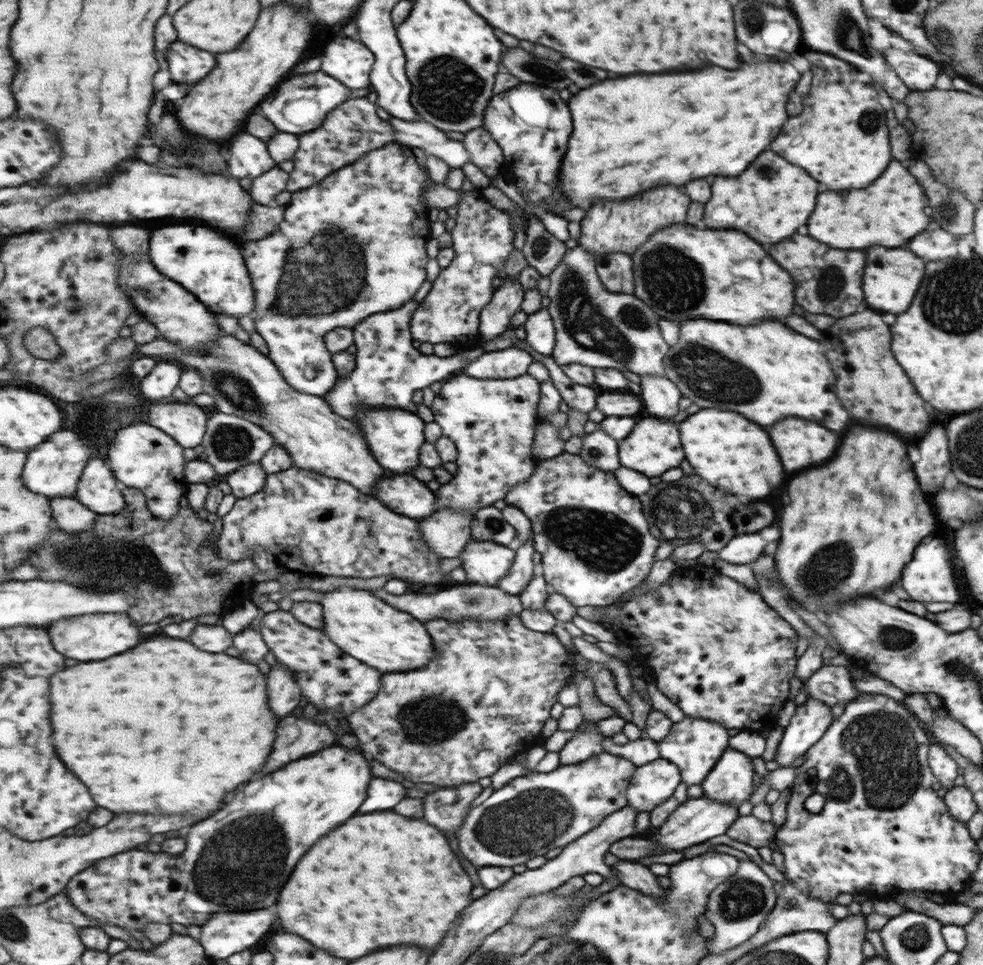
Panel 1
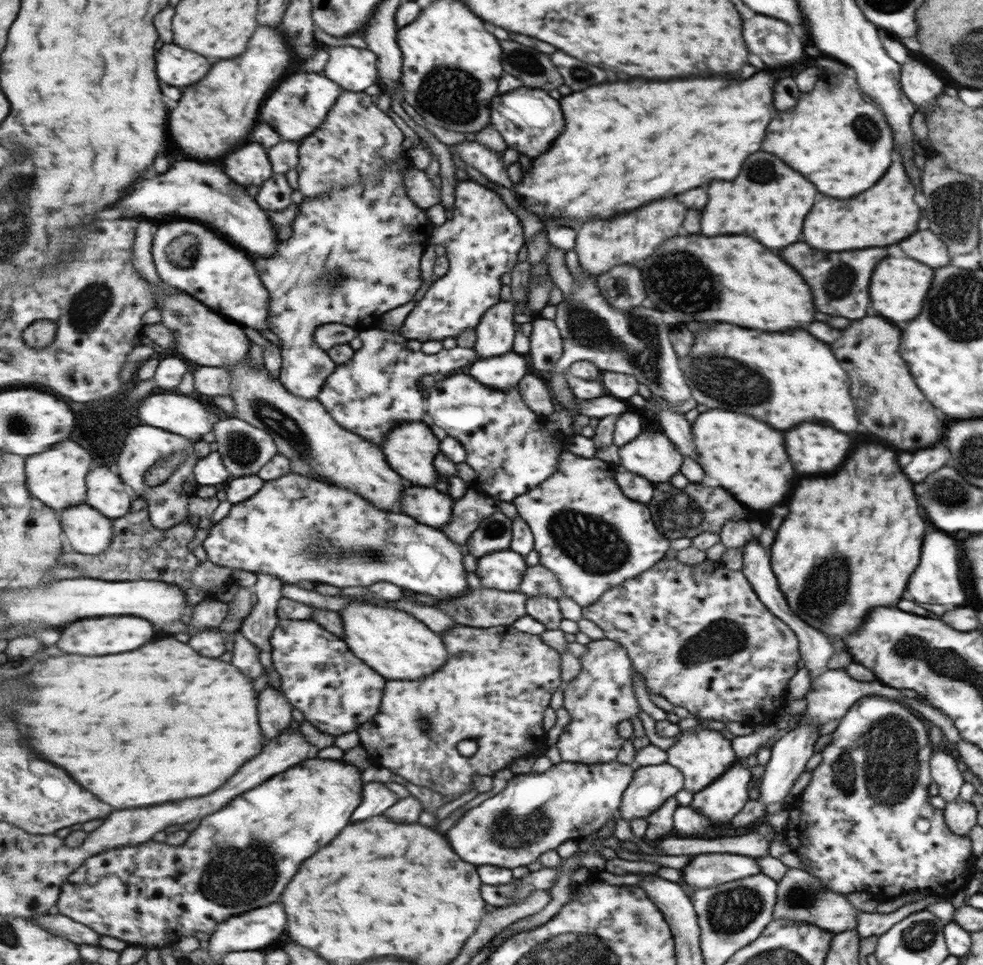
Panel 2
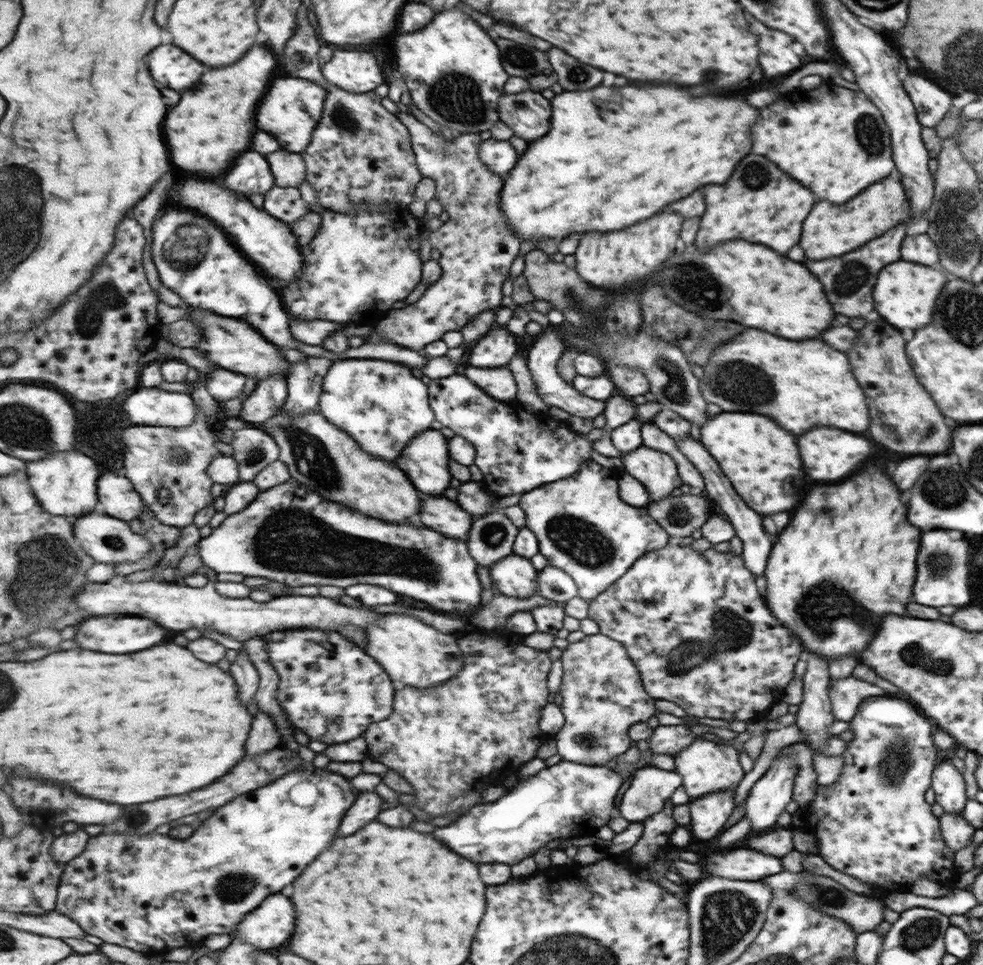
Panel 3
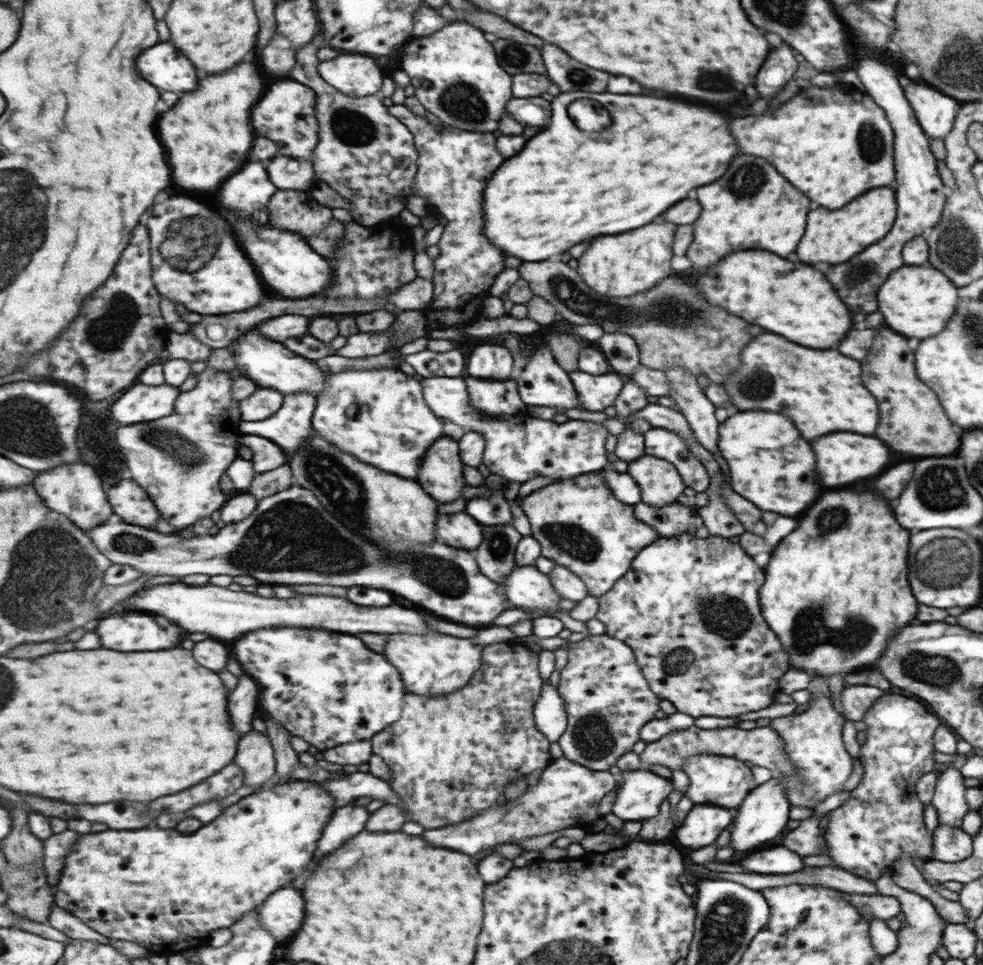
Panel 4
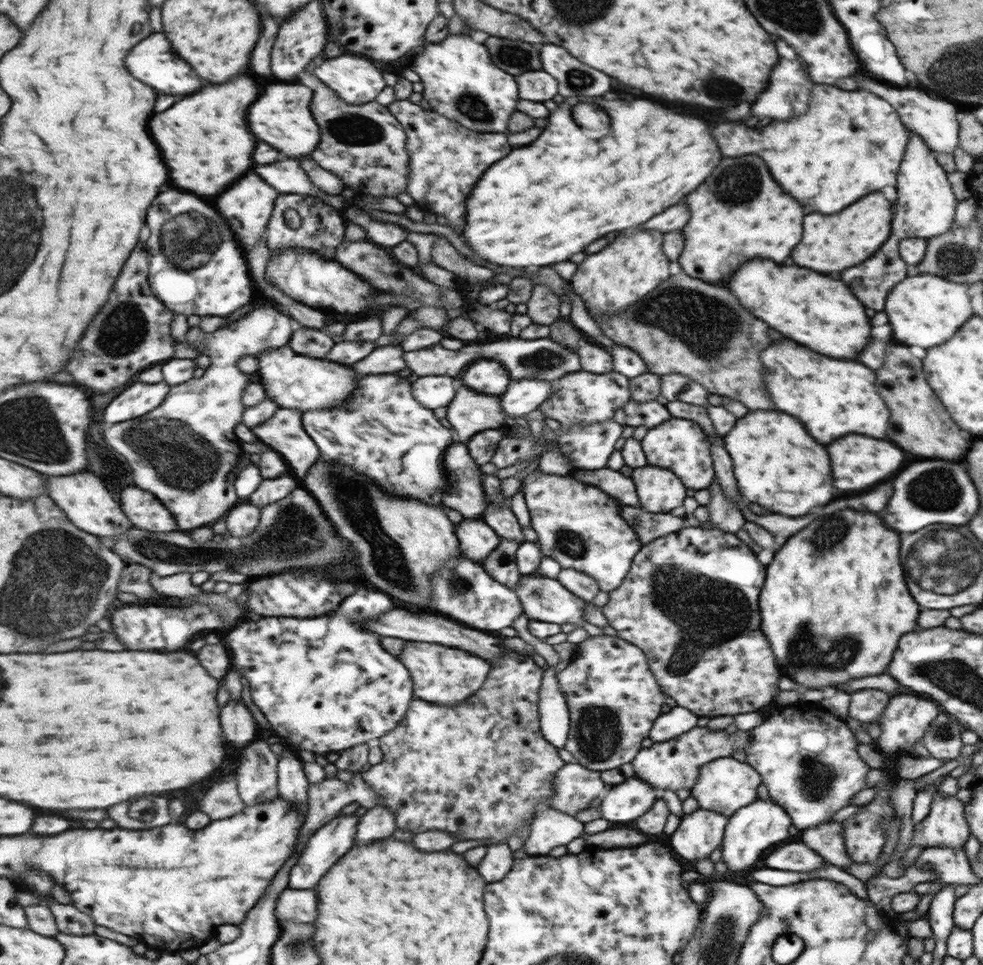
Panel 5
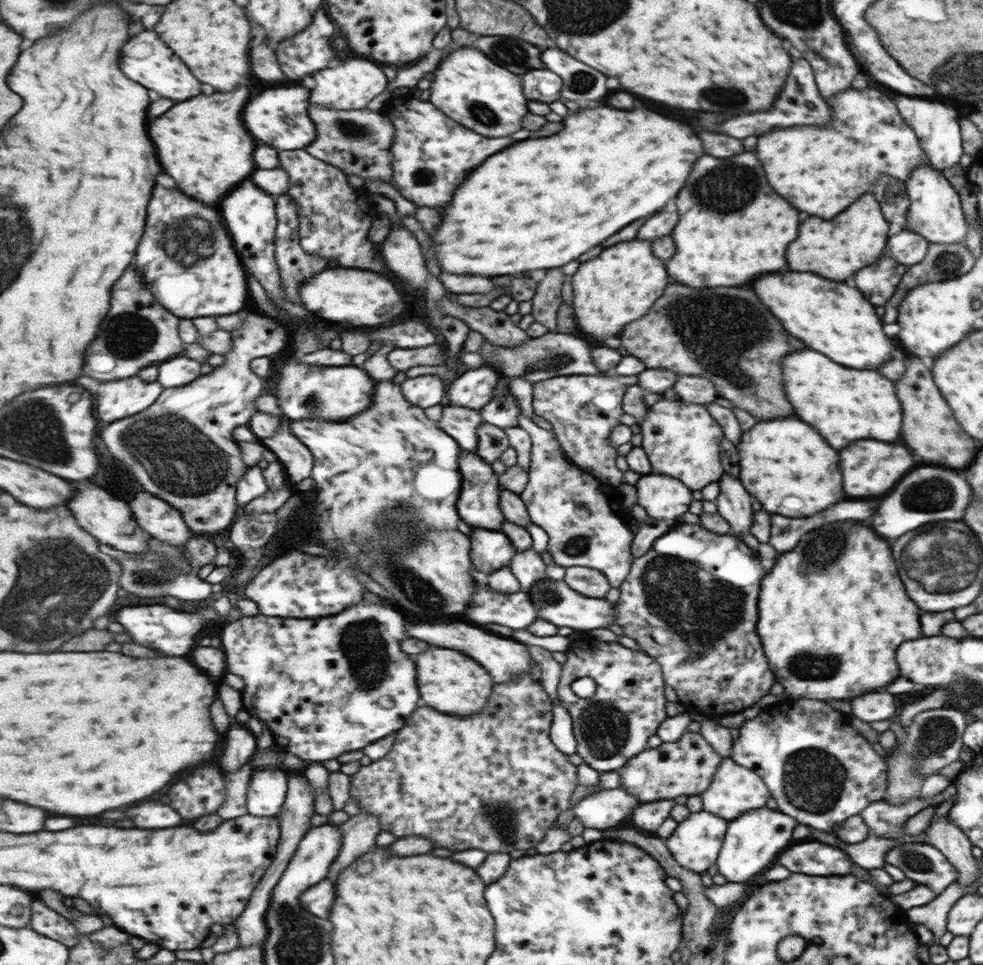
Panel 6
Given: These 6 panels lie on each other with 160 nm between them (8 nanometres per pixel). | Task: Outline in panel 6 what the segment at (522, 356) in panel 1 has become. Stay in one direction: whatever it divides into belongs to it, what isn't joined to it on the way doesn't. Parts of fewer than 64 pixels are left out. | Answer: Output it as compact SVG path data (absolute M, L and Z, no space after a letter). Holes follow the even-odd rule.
M449 404L443 409L445 414L441 426L445 426L445 430L457 439L462 450L477 454L480 444L480 426L485 423L482 410Z

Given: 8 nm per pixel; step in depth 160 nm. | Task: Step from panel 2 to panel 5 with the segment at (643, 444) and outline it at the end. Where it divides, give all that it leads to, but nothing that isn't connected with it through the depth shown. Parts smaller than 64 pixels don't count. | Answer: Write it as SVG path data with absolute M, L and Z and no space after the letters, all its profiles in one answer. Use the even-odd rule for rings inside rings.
M645 465L630 469L640 507L647 512L669 513L681 506L686 486L665 467Z

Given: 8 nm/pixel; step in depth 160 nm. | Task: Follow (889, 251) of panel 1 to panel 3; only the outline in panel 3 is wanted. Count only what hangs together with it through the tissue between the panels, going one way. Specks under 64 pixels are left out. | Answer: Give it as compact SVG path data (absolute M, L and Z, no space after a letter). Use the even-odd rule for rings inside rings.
M893 262L877 274L877 290L873 290L873 306L877 306L877 314L889 322L891 326L897 326L899 330L909 328L917 330L923 328L931 320L931 312L935 306L935 296L939 296L941 288L945 284L945 276L929 266L911 264L911 262Z

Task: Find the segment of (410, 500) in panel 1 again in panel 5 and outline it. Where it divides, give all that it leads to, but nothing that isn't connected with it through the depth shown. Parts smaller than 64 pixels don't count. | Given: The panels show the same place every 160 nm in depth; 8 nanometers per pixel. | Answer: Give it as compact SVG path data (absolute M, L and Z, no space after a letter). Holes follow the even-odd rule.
M463 518L455 525L462 555L468 559L483 564L484 560L499 546L499 534L481 519Z

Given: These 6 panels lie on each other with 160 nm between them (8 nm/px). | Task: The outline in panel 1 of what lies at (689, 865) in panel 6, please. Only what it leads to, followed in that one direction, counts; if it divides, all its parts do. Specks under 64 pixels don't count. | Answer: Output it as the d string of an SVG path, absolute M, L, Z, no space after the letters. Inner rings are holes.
M727 748L700 782L703 790L701 798L739 808L747 796L751 795L753 767L747 756Z

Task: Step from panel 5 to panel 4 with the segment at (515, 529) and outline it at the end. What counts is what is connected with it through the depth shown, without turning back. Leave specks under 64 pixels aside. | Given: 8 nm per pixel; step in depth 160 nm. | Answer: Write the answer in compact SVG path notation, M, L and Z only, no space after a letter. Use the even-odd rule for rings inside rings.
M493 490L488 495L473 497L466 501L464 510L483 525L513 524L511 506L503 490Z

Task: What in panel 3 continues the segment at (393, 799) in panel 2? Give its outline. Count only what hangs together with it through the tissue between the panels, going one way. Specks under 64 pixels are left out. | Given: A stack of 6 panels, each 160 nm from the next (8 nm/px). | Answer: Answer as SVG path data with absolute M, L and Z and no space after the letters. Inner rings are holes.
M369 791L358 794L355 804L345 815L345 822L341 824L341 836L355 834L359 828L363 828L369 822L373 822L383 810L385 800L377 792Z

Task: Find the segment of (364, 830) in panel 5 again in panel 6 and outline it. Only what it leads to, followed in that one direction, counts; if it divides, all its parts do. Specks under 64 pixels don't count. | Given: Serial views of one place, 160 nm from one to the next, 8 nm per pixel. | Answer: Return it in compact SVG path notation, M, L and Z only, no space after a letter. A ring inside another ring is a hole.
M359 813L349 817L340 827L343 830L344 848L337 858L337 866L333 863L331 878L337 878L345 866L353 864L359 858L359 854L373 850L377 838L383 834L381 822L375 814Z

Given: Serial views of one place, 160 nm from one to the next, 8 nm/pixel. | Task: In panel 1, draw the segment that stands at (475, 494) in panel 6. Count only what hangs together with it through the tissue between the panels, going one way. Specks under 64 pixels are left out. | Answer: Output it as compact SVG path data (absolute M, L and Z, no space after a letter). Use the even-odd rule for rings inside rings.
M361 409L358 425L365 434L375 459L381 466L399 474L412 474L421 463L421 446L428 440L425 436L426 422L413 411L390 409Z

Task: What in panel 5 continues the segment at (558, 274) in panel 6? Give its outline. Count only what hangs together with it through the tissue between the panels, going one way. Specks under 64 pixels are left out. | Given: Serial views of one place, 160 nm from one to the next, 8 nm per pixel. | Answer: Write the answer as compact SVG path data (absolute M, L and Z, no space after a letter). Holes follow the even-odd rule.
M536 285L532 297L527 302L526 315L538 325L551 326L559 318L559 308L561 308L560 296L551 290L551 287Z

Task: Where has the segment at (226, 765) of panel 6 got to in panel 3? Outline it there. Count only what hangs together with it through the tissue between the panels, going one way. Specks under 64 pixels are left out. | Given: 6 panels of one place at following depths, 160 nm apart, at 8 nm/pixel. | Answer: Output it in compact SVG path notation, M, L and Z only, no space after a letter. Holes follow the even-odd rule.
M213 628L209 630L209 634L211 634L213 640L221 642L225 648L233 648L233 650L239 651L239 658L231 666L231 672L237 678L237 684L241 686L241 698L245 698L245 702L251 702L253 696L259 690L259 672L257 672L255 664L250 659L245 643L233 640L231 636L225 636L225 634L221 634L221 632L213 630Z

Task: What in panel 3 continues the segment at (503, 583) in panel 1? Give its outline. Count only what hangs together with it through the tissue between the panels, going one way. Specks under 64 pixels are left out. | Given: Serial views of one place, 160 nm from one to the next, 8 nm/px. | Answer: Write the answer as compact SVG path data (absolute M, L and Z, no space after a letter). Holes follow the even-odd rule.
M547 566L539 574L540 596L551 601L565 603L579 597L575 579L568 572L555 566Z

